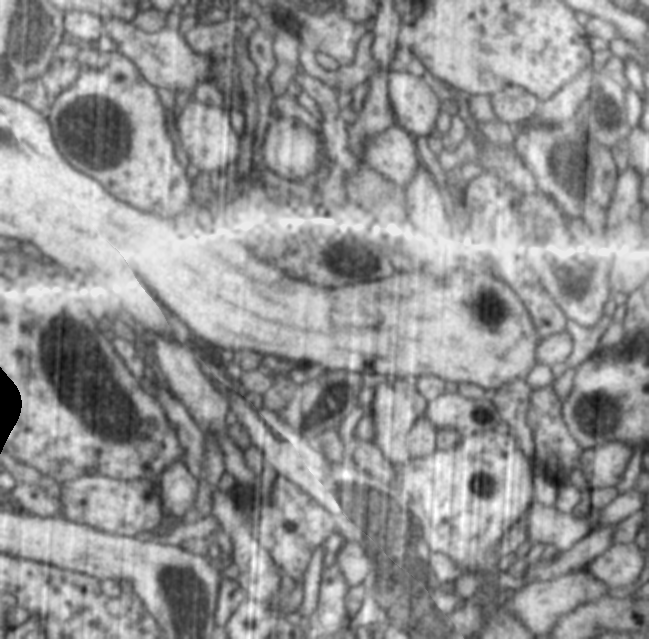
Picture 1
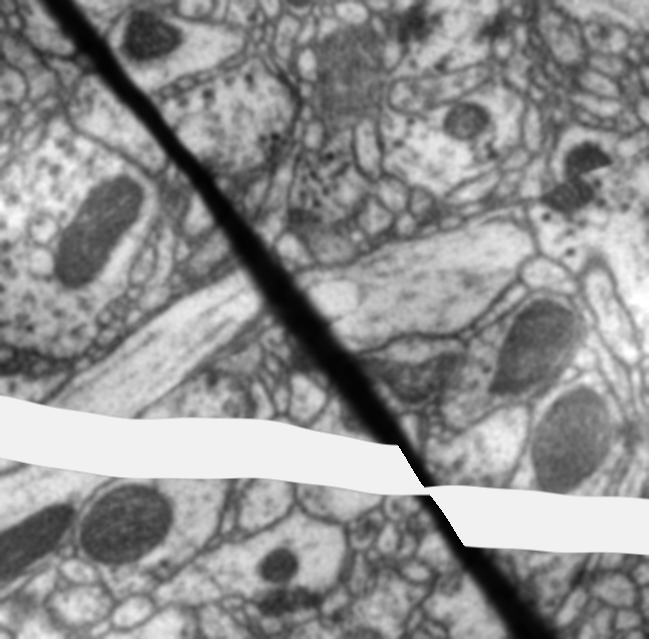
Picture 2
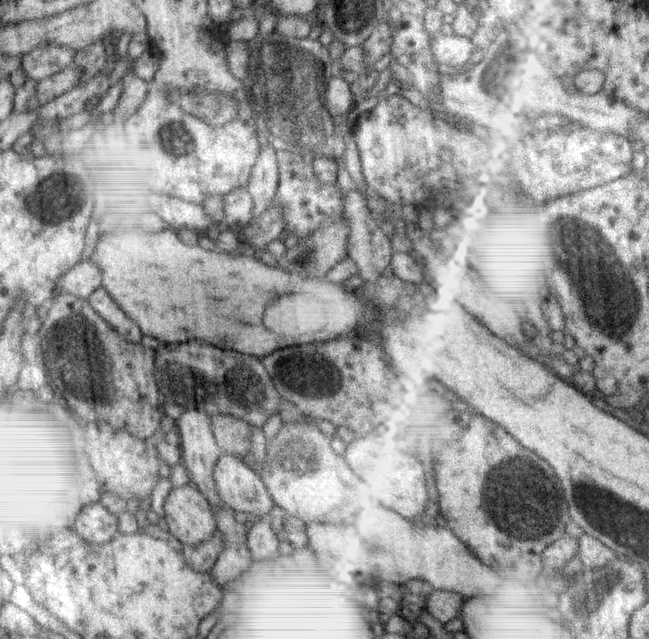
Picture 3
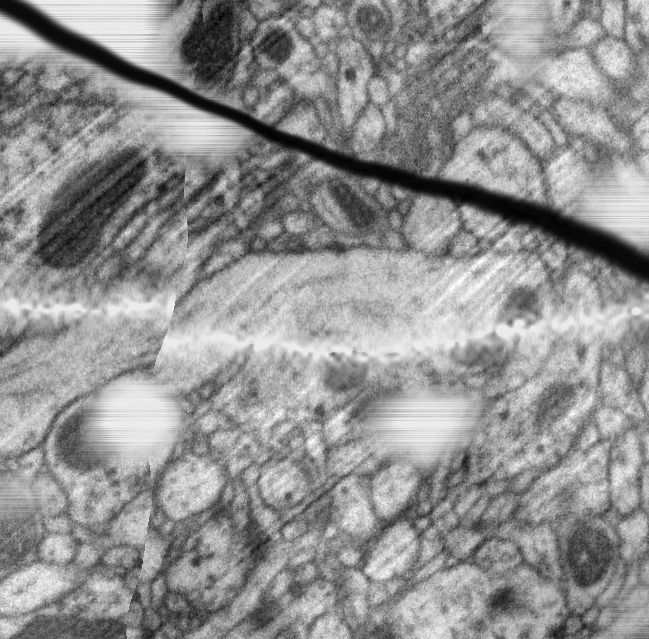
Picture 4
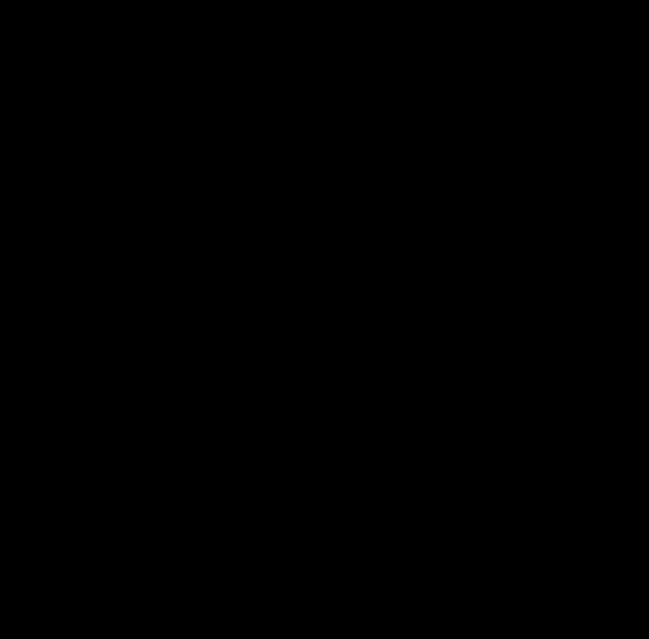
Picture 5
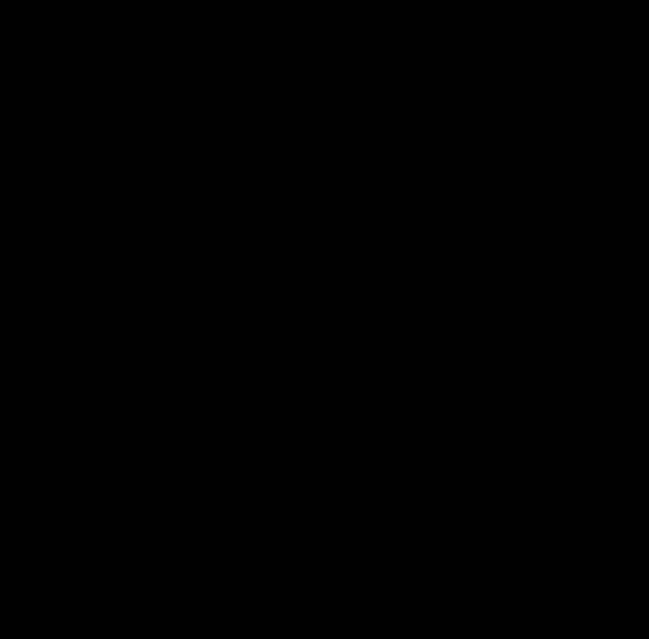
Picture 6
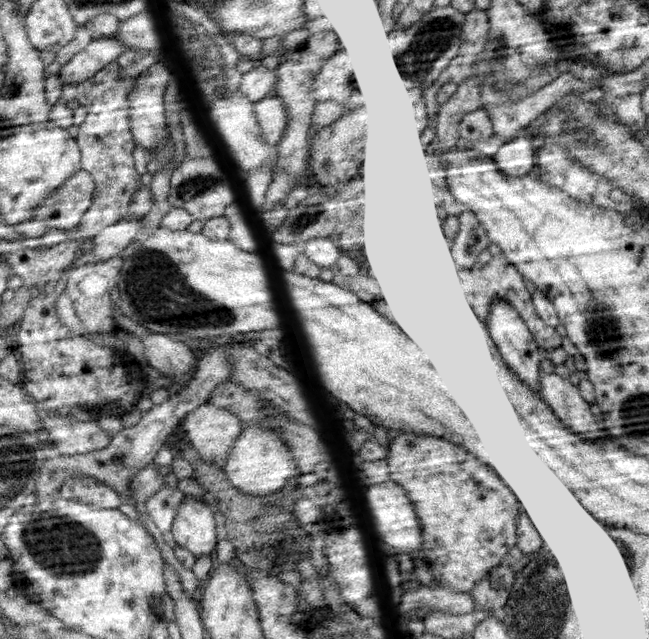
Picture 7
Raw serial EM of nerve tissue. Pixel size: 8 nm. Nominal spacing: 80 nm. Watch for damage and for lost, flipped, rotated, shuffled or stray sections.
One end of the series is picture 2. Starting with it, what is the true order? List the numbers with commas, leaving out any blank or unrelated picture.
2, 3, 1, 4, 7

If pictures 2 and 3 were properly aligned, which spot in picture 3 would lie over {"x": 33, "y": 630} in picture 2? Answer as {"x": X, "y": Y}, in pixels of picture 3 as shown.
{"x": 609, "y": 607}

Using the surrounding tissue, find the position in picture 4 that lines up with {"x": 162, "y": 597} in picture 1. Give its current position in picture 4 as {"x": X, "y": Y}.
{"x": 184, "y": 28}

